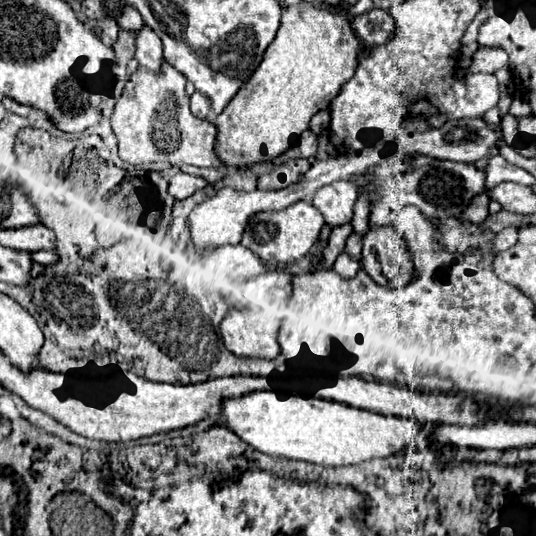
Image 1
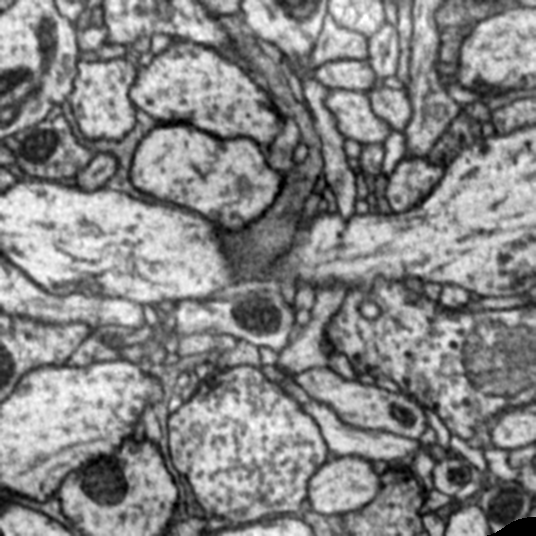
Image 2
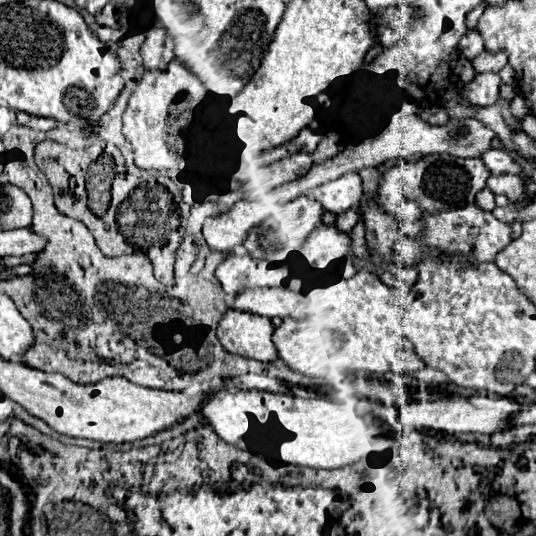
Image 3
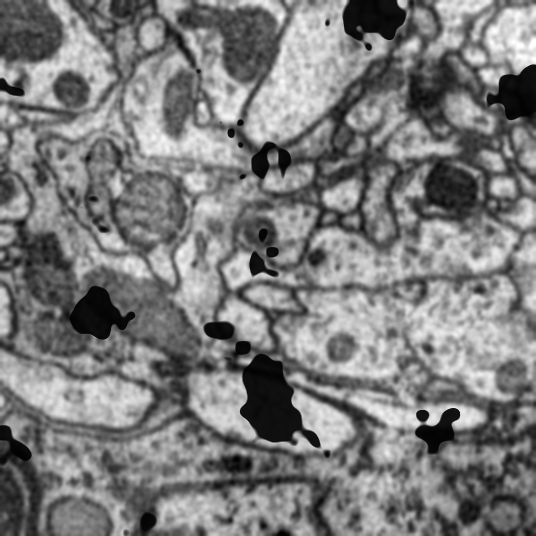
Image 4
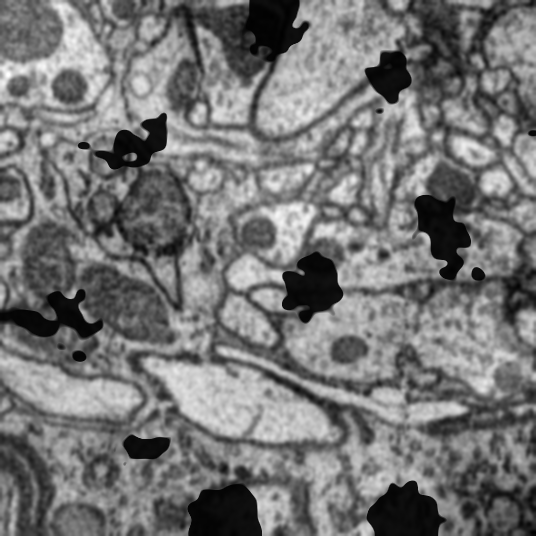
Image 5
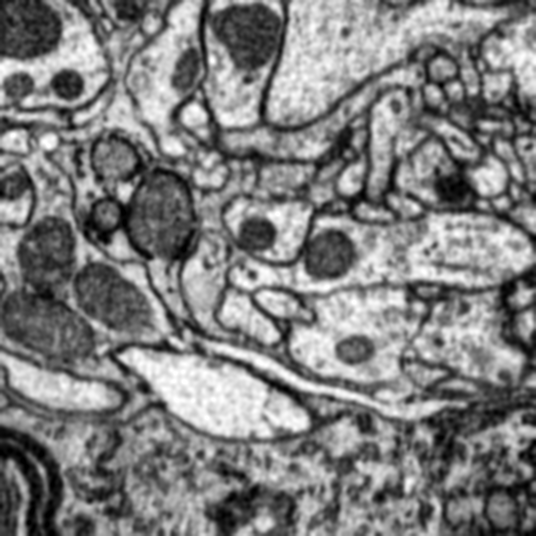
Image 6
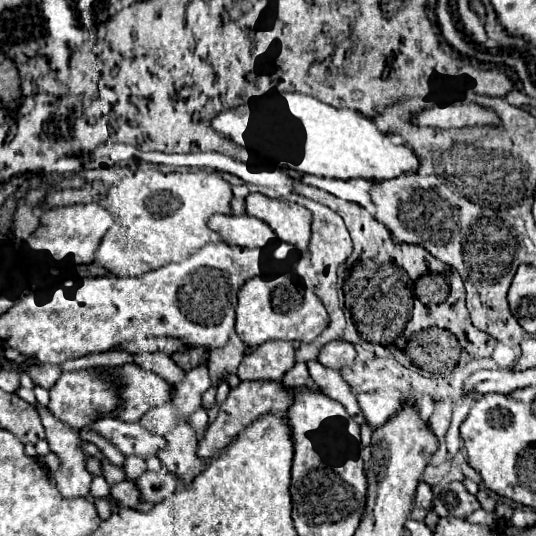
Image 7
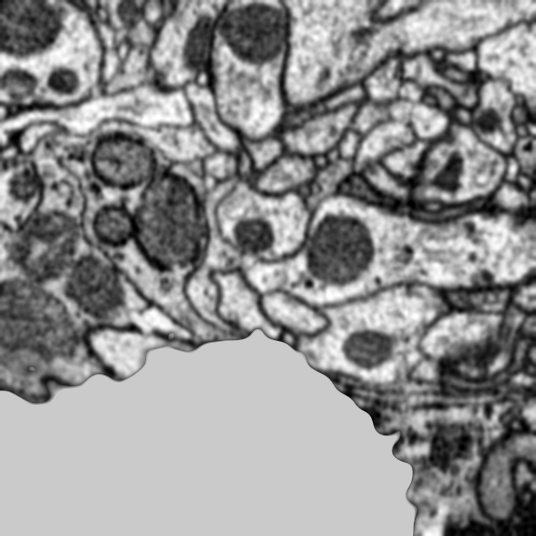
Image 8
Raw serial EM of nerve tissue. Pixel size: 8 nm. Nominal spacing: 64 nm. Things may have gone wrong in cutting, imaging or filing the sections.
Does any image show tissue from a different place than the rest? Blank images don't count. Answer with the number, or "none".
2

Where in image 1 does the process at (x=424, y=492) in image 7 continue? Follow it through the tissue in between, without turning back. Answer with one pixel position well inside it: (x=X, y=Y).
(x=148, y=47)

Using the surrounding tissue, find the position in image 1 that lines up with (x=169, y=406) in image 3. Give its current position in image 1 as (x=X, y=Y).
(x=172, y=401)

